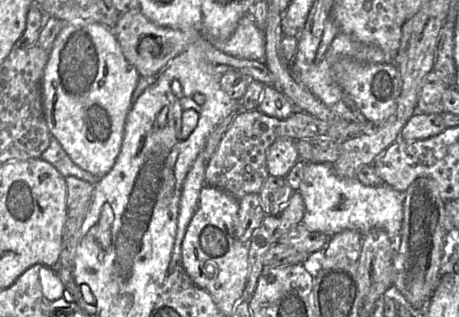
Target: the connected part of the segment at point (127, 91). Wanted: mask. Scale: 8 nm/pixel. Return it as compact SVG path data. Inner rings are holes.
M94 22L64 23L49 51L42 80L43 108L51 137L58 140L81 169L102 178L114 166L120 153L132 95L140 75L124 57L112 29Z

